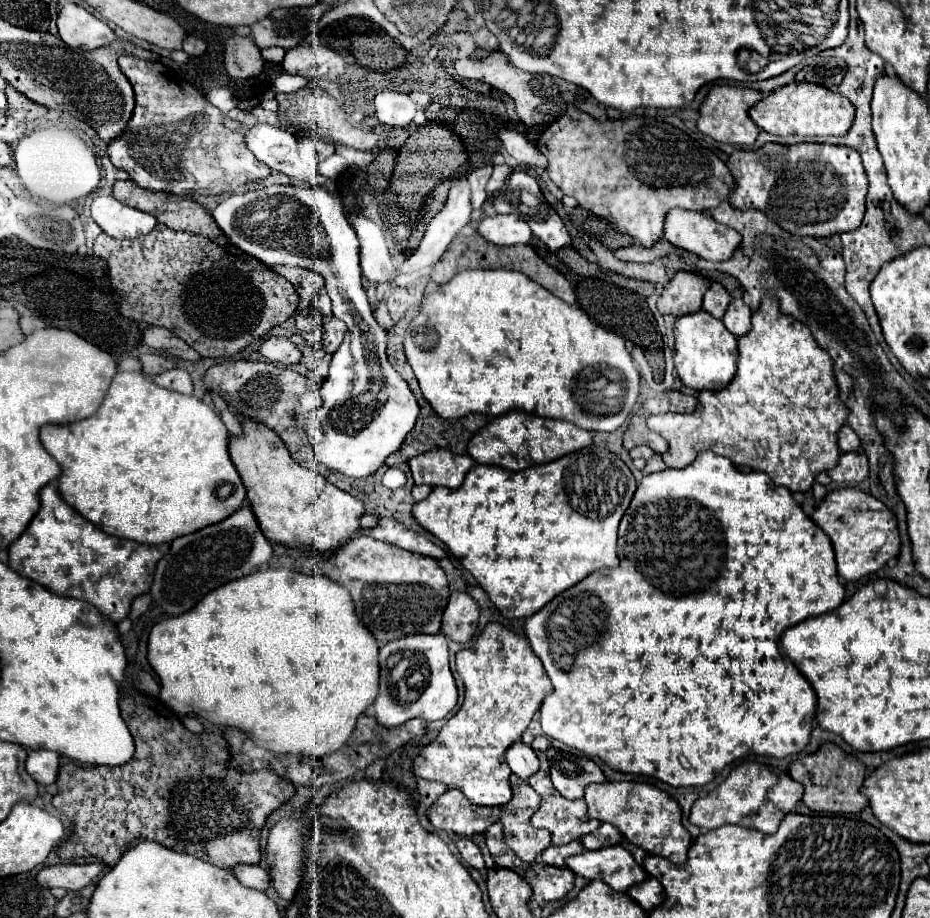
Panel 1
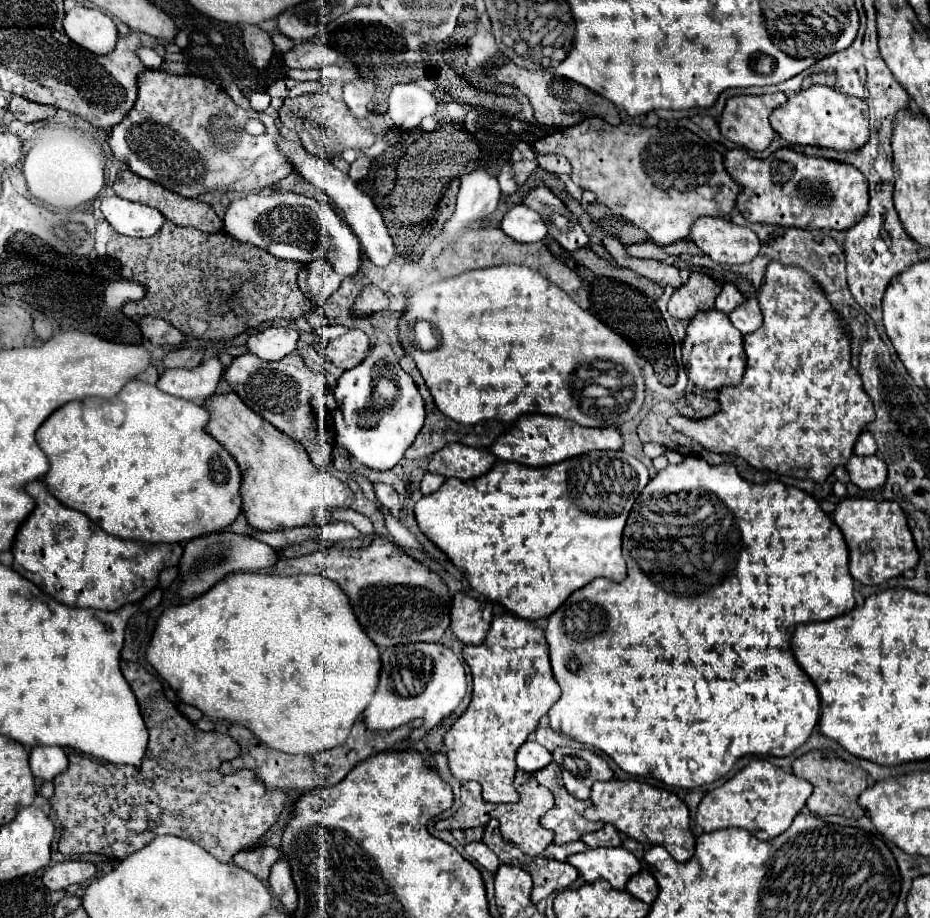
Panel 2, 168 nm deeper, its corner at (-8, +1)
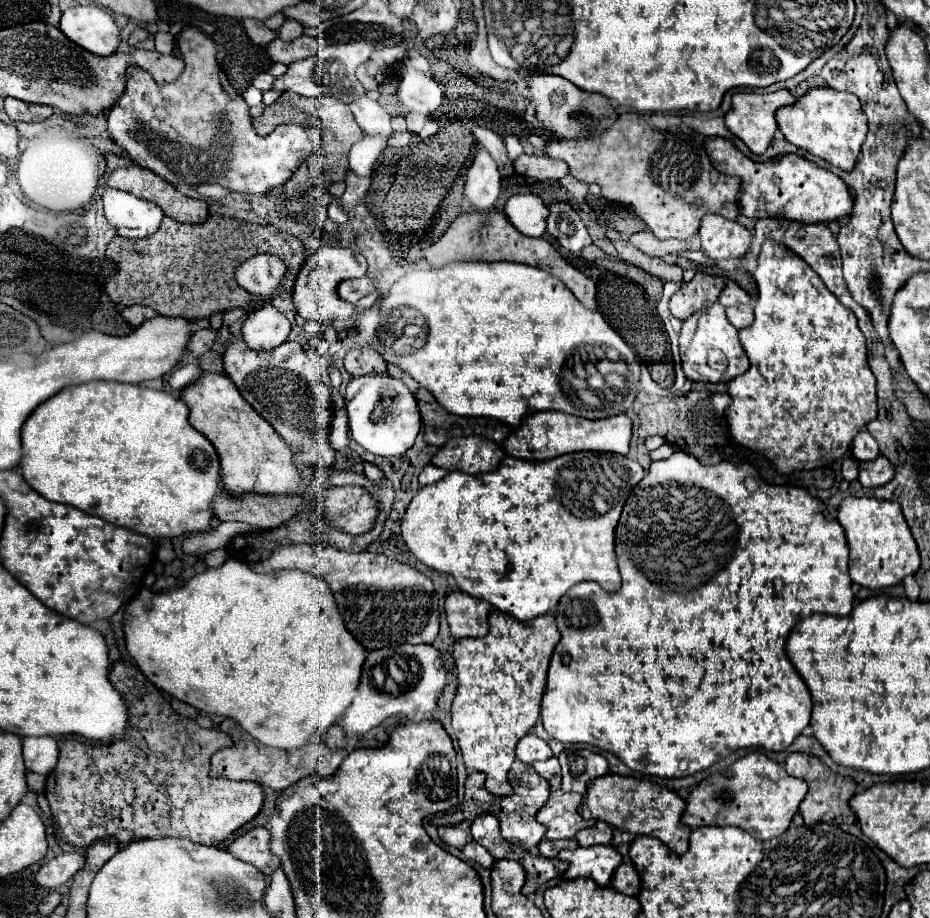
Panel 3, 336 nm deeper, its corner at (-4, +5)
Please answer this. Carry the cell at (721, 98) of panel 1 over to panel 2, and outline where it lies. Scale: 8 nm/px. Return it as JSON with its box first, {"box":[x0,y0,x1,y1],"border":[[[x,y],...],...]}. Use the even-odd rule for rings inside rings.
{"box":[720,93,786,151],"border":[[[774,93],[774,95],[738,95],[738,97],[730,97],[726,101],[726,107],[722,111],[722,117],[720,117],[720,131],[726,139],[734,141],[736,145],[740,147],[746,147],[750,151],[764,151],[772,139],[774,139],[774,129],[770,127],[768,123],[768,117],[770,113],[780,107],[782,103],[786,103],[786,95],[784,93]]]}

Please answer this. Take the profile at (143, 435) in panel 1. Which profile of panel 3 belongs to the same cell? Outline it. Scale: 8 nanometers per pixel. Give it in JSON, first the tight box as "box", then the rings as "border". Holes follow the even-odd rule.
{"box":[22,381,222,539],"border":[[[90,381],[62,389],[36,409],[22,429],[22,475],[48,501],[72,505],[154,539],[210,531],[212,501],[222,491],[220,457],[214,445],[188,423],[190,409],[166,391],[116,381]]]}

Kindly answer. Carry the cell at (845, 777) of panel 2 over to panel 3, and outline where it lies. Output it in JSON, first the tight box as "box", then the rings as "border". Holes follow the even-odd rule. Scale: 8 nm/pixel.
{"box":[786,753,858,823],"border":[[[788,753],[786,757],[786,771],[792,777],[804,779],[808,783],[808,795],[804,797],[804,801],[800,803],[800,815],[804,817],[804,823],[856,823],[856,815],[852,813],[852,809],[848,807],[850,797],[856,793],[858,783],[852,777],[842,777],[832,773],[818,757],[810,755],[810,753]]]}

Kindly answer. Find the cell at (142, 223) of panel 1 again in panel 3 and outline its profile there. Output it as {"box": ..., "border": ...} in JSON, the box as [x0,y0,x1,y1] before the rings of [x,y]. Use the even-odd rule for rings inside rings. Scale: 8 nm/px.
{"box":[102,187,164,239],"border":[[[110,187],[104,189],[102,203],[104,203],[104,215],[108,223],[116,227],[118,235],[130,239],[148,237],[156,233],[164,217],[158,205]]]}

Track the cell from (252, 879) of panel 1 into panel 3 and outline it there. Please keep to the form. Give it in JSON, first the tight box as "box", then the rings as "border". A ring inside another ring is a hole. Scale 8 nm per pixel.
{"box":[228,827,280,875],"border":[[[256,827],[236,841],[230,843],[228,851],[246,863],[258,867],[264,875],[270,875],[276,867],[280,867],[280,859],[270,851],[270,833],[264,827]]]}

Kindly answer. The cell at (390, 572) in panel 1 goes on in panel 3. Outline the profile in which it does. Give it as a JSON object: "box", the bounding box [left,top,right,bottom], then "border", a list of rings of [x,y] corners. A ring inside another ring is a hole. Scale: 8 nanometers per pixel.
{"box":[250,545,440,649],"border":[[[286,545],[276,547],[264,563],[250,565],[258,573],[300,569],[324,577],[334,593],[348,631],[368,649],[400,643],[432,643],[438,635],[440,609],[434,583],[414,567],[382,553],[344,553],[332,545]]]}

